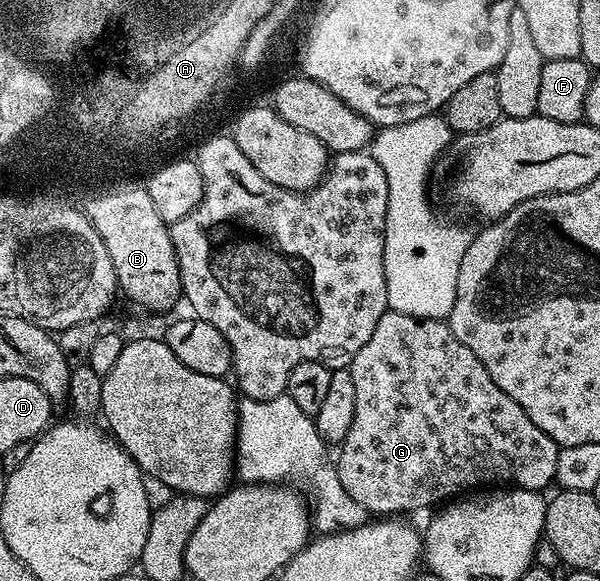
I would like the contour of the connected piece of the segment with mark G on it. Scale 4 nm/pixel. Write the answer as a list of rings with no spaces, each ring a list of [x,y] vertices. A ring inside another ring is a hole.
[[[387,310],[383,317],[379,317],[379,325],[375,325],[375,333],[371,333],[371,341],[355,353],[353,362],[349,364],[347,370],[351,373],[351,381],[355,381],[355,421],[351,421],[351,433],[347,433],[341,451],[335,455],[335,466],[339,485],[347,489],[350,495],[358,505],[363,505],[363,509],[373,517],[397,517],[401,511],[421,511],[424,507],[436,508],[454,497],[464,496],[474,489],[484,488],[486,485],[508,485],[510,487],[522,487],[532,491],[544,492],[548,483],[552,484],[557,477],[557,453],[558,445],[523,413],[523,409],[495,381],[491,381],[491,373],[483,369],[483,361],[451,333],[448,322],[440,319],[420,319],[411,317],[407,313]]]

